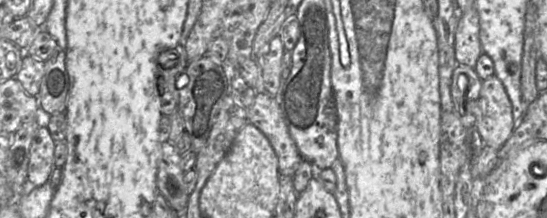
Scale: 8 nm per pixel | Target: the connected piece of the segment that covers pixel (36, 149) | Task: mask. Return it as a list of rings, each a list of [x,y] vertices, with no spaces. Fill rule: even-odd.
[[[40,126],[34,134],[28,164],[28,180],[40,187],[50,180],[54,166],[56,142],[47,127]]]

